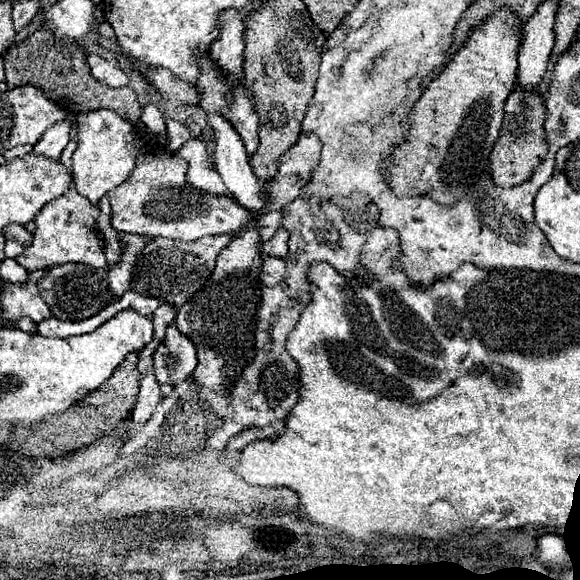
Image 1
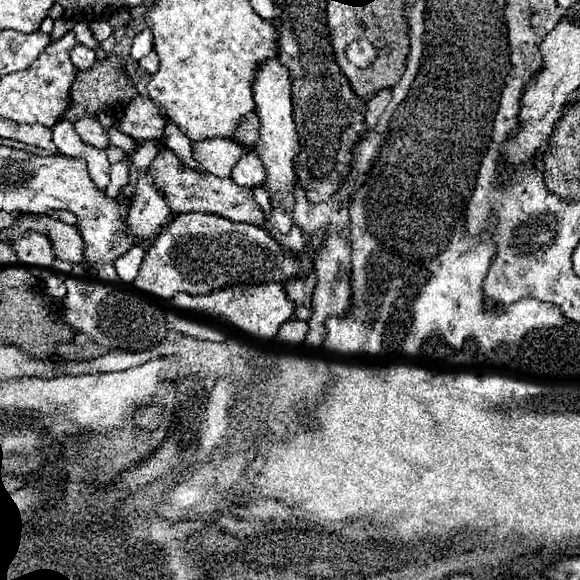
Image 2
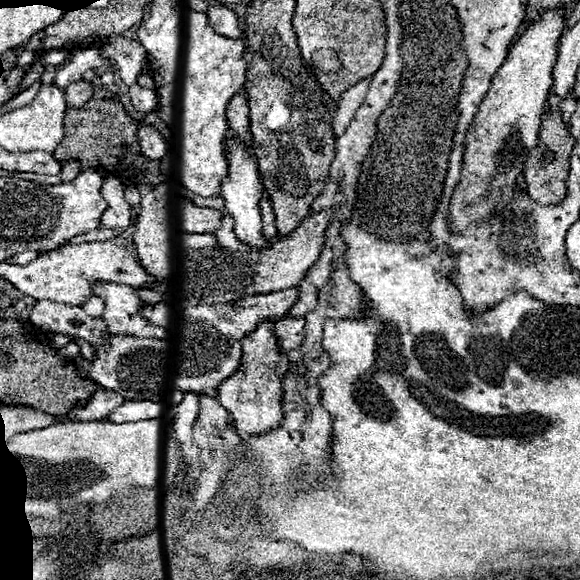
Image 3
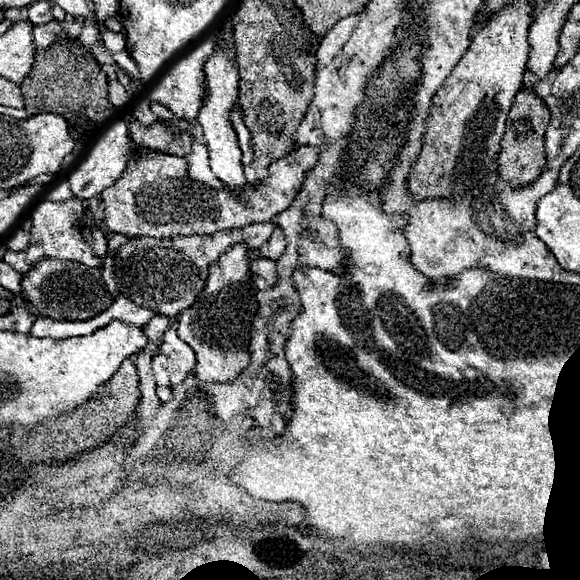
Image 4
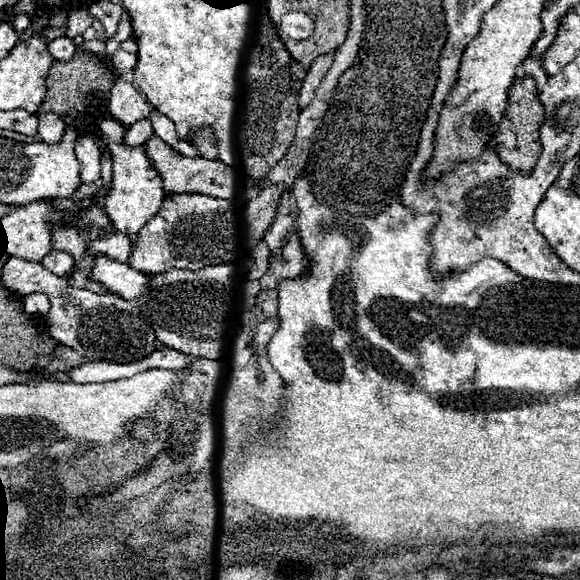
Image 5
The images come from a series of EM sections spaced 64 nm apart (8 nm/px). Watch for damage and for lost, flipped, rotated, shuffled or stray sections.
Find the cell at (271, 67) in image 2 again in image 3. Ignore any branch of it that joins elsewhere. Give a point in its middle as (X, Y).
(238, 112)

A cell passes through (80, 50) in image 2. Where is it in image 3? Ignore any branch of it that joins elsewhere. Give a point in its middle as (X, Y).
(77, 94)

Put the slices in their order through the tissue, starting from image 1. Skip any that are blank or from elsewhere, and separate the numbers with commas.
1, 4, 3, 5, 2

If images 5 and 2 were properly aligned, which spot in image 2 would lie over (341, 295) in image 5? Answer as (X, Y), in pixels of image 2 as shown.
(390, 340)

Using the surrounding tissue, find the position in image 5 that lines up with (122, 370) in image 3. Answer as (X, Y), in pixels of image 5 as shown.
(82, 328)

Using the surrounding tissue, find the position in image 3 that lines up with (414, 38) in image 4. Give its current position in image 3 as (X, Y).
(432, 86)

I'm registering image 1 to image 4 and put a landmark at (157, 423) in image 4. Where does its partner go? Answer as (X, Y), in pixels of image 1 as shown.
(157, 414)

